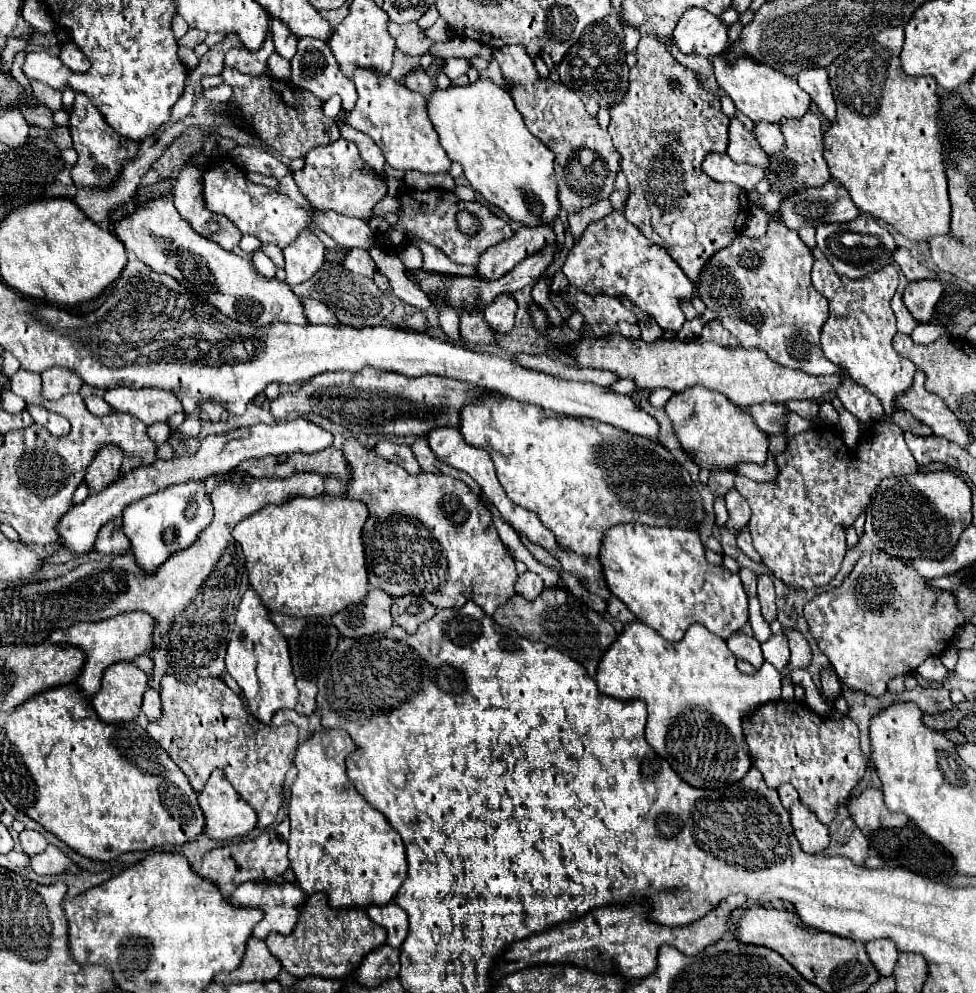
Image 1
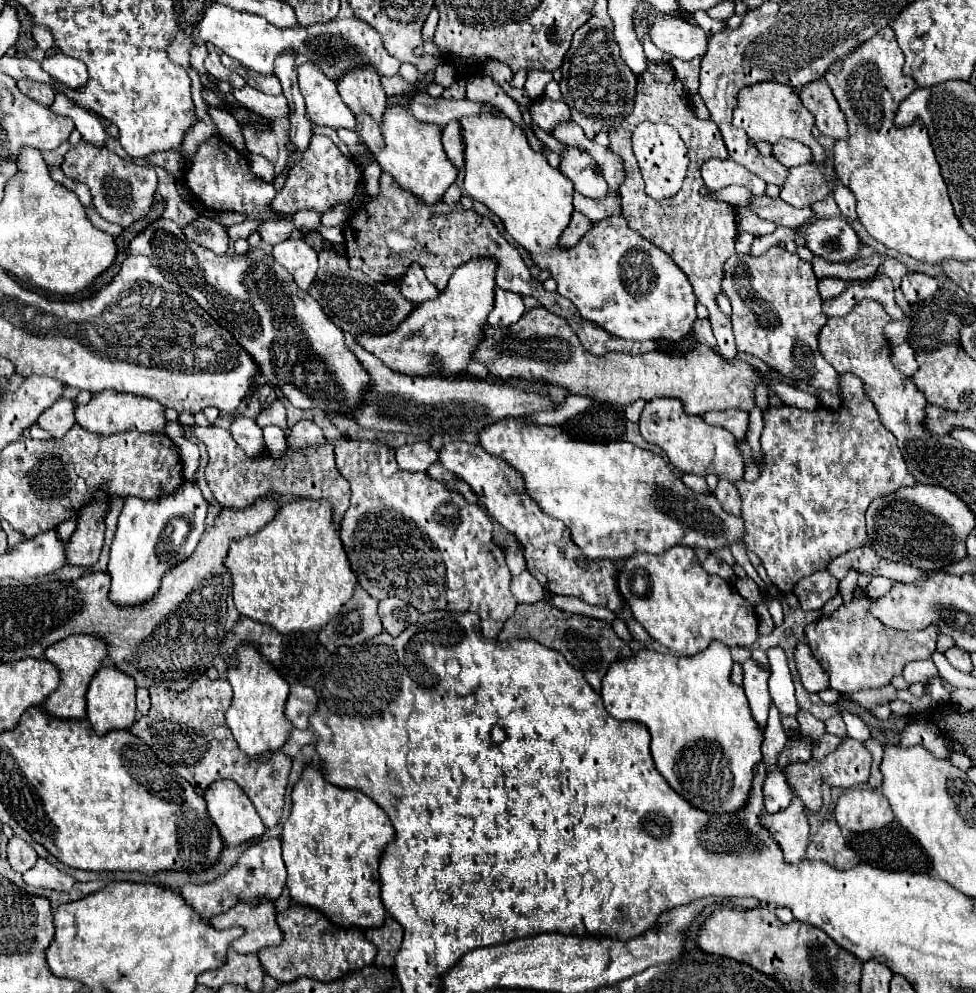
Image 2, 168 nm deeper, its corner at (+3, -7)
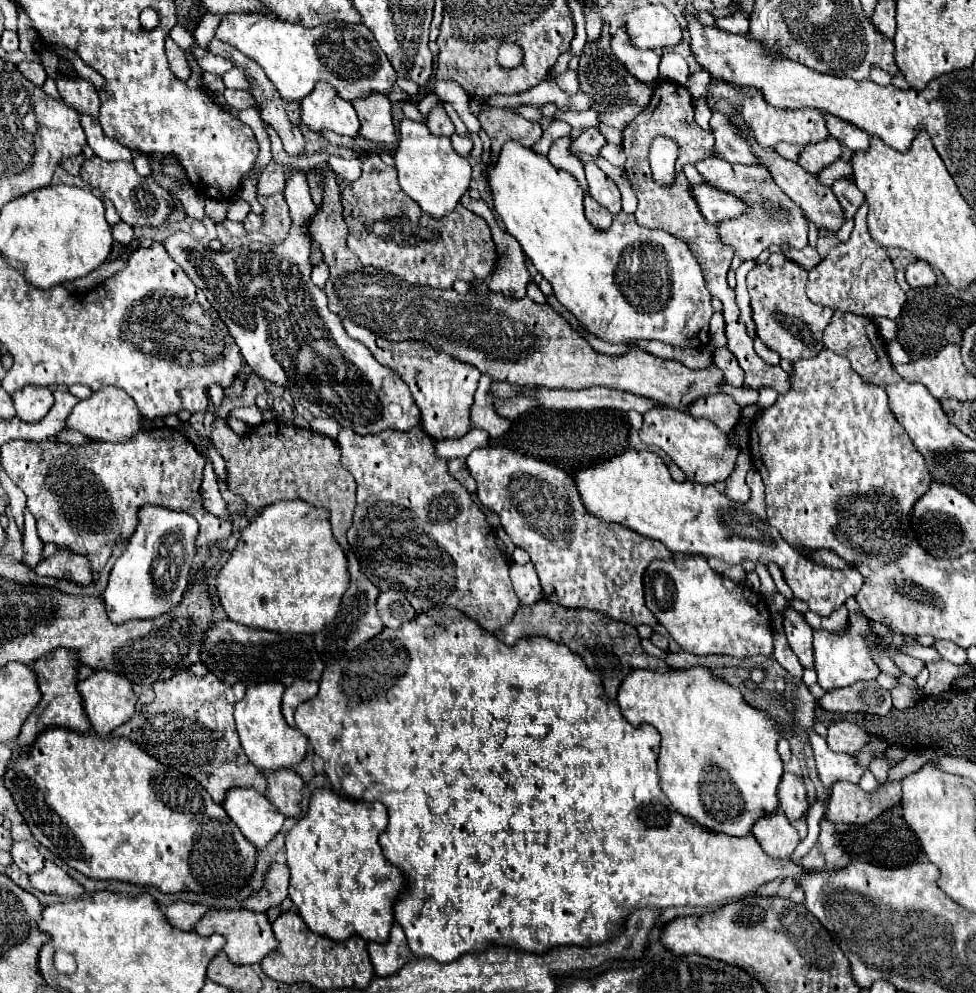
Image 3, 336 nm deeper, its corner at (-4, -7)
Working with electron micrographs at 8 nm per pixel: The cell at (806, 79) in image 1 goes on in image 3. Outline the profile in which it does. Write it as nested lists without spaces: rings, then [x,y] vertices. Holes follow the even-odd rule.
[[[826,115],[826,127],[834,139],[838,139],[842,145],[846,145],[850,151],[868,151],[870,149],[870,135],[862,133],[862,129],[854,127],[852,123],[846,123],[834,115]]]

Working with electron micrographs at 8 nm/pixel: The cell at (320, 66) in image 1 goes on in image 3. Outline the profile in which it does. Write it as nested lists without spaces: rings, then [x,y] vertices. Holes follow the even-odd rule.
[[[318,83],[306,99],[300,101],[302,123],[316,131],[334,131],[340,135],[356,137],[358,135],[358,117],[350,103],[338,99],[338,93],[328,83]]]

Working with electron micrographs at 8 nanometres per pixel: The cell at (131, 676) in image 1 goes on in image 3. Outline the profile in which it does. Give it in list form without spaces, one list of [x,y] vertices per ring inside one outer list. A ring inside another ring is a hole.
[[[94,671],[88,679],[78,681],[76,689],[82,697],[82,705],[92,723],[92,729],[100,737],[108,737],[114,727],[126,723],[134,715],[136,695],[132,691],[132,683],[122,675],[116,675],[112,671]]]

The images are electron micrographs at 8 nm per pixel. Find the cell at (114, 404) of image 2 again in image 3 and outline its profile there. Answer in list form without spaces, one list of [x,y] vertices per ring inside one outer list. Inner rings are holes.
[[[104,387],[102,391],[92,393],[92,397],[76,403],[76,407],[72,409],[72,413],[66,419],[66,429],[80,431],[94,441],[118,443],[118,441],[130,439],[138,431],[142,431],[140,411],[138,411],[134,399],[130,399],[130,395],[126,395],[126,391],[116,389],[116,387]]]

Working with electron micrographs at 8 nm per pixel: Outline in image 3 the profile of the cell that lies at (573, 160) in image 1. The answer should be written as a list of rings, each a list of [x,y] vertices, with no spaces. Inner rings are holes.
[[[586,163],[586,179],[588,179],[588,185],[590,185],[590,195],[602,207],[606,207],[612,215],[622,211],[620,191],[618,191],[616,183],[612,179],[608,179],[602,169],[598,169],[594,163]]]

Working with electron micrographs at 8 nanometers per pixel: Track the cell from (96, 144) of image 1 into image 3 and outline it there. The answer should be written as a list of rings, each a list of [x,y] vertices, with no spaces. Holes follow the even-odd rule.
[[[92,157],[84,161],[80,177],[92,187],[96,187],[104,197],[108,197],[116,205],[120,219],[132,227],[158,227],[176,211],[172,195],[166,189],[162,189],[152,175],[140,177],[130,161],[104,161]]]

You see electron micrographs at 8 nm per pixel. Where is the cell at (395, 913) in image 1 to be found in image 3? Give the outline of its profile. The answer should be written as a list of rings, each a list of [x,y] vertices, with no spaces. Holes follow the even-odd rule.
[[[394,923],[388,943],[384,943],[384,945],[368,943],[368,953],[370,953],[370,961],[374,965],[374,973],[378,977],[390,977],[390,975],[398,973],[406,963],[410,963],[414,959],[414,953],[408,947],[404,929],[398,923]]]

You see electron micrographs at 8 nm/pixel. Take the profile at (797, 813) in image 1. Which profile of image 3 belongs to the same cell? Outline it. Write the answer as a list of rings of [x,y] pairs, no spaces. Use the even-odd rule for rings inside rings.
[[[782,811],[758,819],[752,829],[752,835],[762,845],[762,849],[774,859],[788,859],[800,843],[798,831],[792,827],[786,815],[782,815]]]

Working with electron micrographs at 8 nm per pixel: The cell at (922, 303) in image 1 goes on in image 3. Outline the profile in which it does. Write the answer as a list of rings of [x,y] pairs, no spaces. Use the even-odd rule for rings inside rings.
[[[918,259],[918,261],[914,261],[914,263],[908,265],[908,269],[906,269],[906,281],[914,289],[916,287],[932,287],[932,285],[936,285],[936,275],[934,275],[932,267],[926,261]]]

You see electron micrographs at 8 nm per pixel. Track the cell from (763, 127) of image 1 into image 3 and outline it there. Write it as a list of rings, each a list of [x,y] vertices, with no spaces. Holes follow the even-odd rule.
[[[828,139],[828,141],[820,141],[816,145],[808,145],[804,149],[804,153],[800,155],[800,165],[810,171],[810,173],[820,173],[824,167],[832,165],[834,161],[840,159],[842,153],[842,145],[836,139]]]

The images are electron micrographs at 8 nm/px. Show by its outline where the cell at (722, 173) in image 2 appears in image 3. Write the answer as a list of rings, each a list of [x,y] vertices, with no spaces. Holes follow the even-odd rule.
[[[708,157],[696,163],[702,179],[724,193],[732,193],[746,203],[746,217],[740,221],[720,221],[718,233],[724,245],[734,247],[734,255],[742,259],[756,259],[770,245],[790,245],[792,249],[804,249],[808,245],[808,219],[804,211],[774,183],[770,171],[764,165],[740,165],[728,163],[718,157]]]

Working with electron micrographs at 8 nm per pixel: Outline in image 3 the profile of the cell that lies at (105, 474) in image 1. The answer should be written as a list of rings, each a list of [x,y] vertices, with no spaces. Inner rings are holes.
[[[58,551],[52,557],[42,559],[42,563],[36,565],[34,573],[42,575],[42,577],[68,579],[68,581],[74,581],[82,587],[92,583],[90,561],[82,555],[74,555],[74,553],[68,553],[68,551]]]

